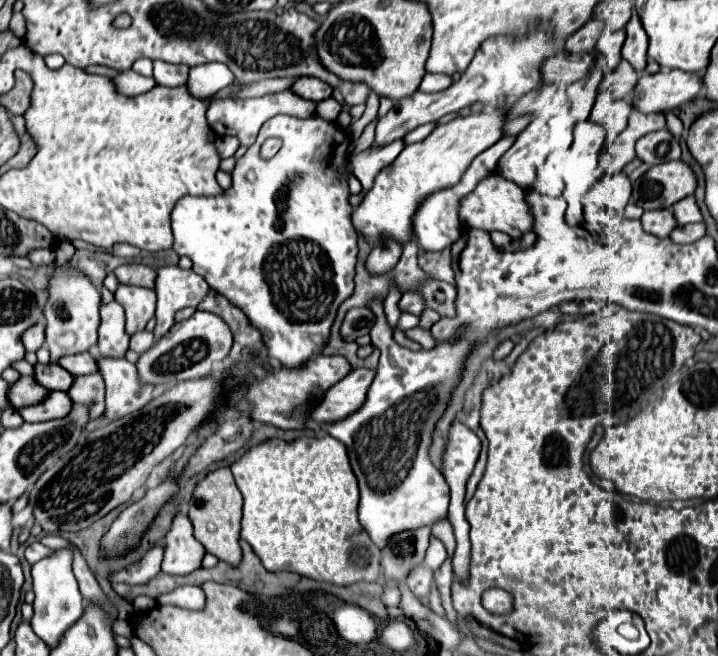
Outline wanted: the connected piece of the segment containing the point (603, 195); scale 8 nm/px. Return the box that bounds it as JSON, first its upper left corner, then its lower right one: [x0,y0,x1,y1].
[583,174,631,226]

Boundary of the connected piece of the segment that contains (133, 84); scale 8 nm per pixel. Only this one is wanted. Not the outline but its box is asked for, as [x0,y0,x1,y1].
[113,70,159,96]

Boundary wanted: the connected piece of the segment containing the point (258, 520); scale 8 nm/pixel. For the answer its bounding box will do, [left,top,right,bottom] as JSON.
[231,436,381,586]

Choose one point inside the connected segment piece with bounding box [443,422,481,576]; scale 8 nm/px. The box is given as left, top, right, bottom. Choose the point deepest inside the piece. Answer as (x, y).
(463, 449)

